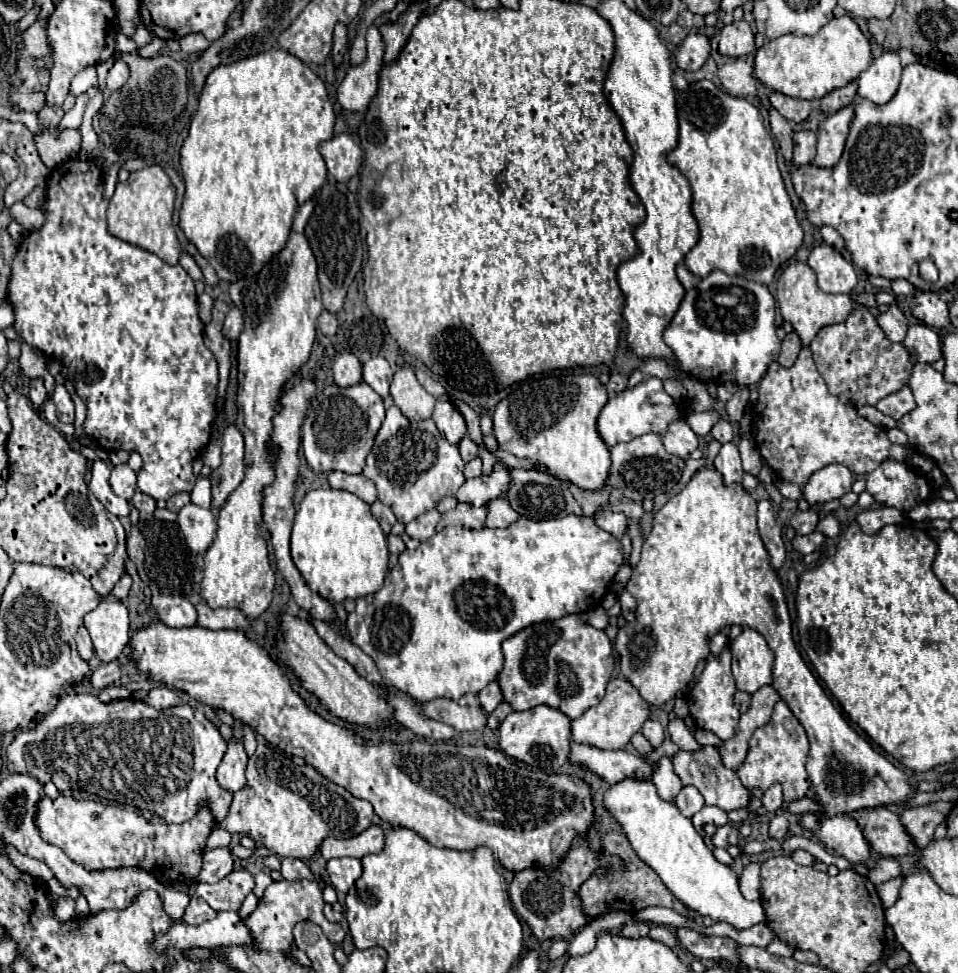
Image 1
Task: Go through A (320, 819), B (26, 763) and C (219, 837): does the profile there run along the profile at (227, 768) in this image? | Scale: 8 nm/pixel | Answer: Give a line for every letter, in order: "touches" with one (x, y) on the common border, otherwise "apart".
A: touches (245, 777)
B: touches (215, 773)
C: apart

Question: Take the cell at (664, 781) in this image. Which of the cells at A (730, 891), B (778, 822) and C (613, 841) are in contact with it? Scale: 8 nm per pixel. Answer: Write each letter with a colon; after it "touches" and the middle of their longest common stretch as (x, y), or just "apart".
A: touches (658, 794)
B: apart
C: apart

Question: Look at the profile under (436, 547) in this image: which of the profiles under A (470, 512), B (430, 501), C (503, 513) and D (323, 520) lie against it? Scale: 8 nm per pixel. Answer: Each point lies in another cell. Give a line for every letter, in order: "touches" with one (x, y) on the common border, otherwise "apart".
A: touches (461, 526)
B: apart
C: touches (502, 527)
D: touches (375, 592)

